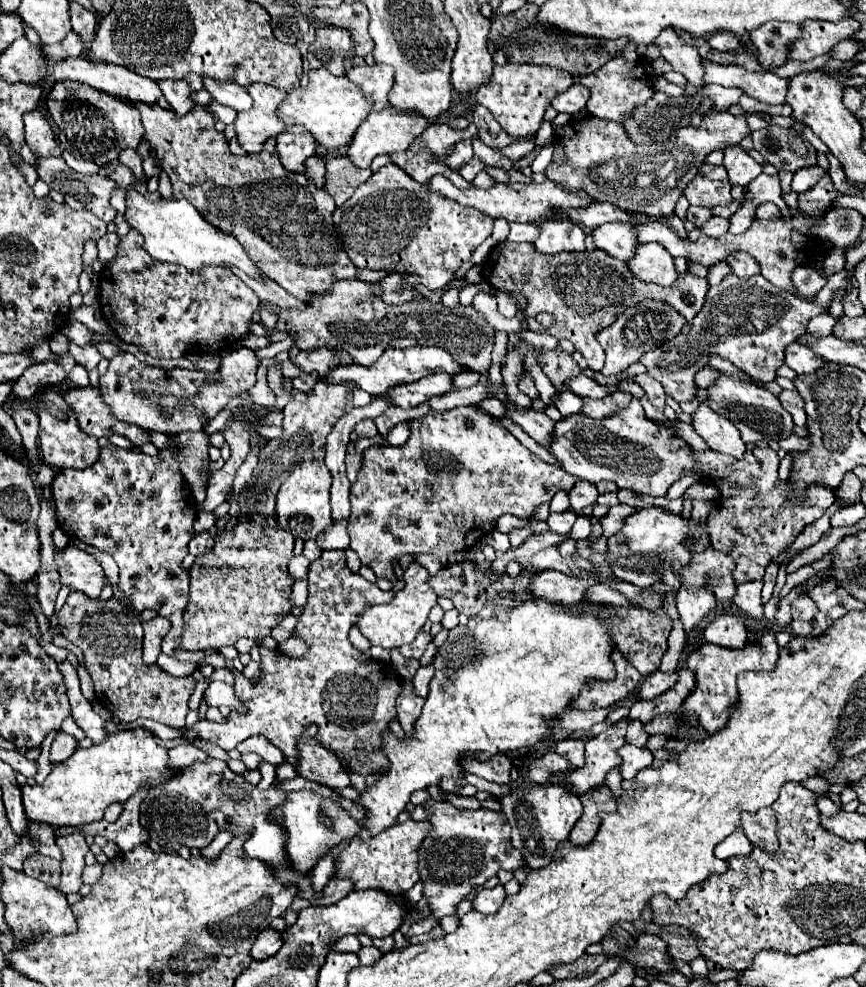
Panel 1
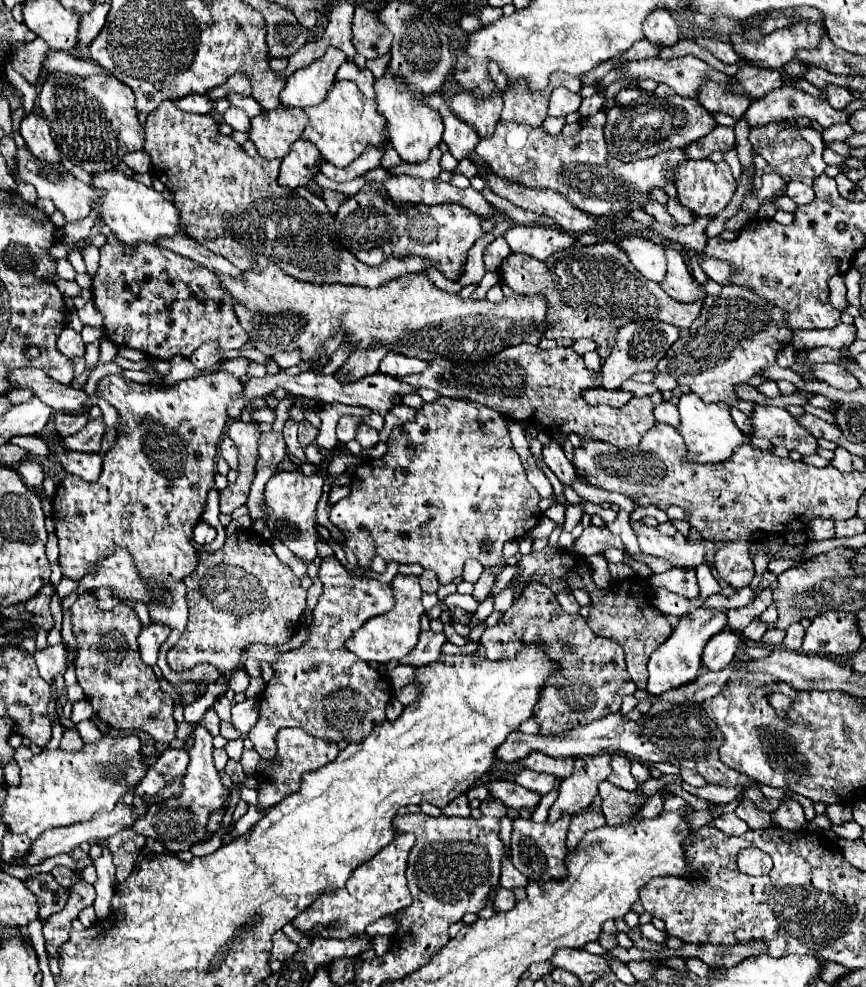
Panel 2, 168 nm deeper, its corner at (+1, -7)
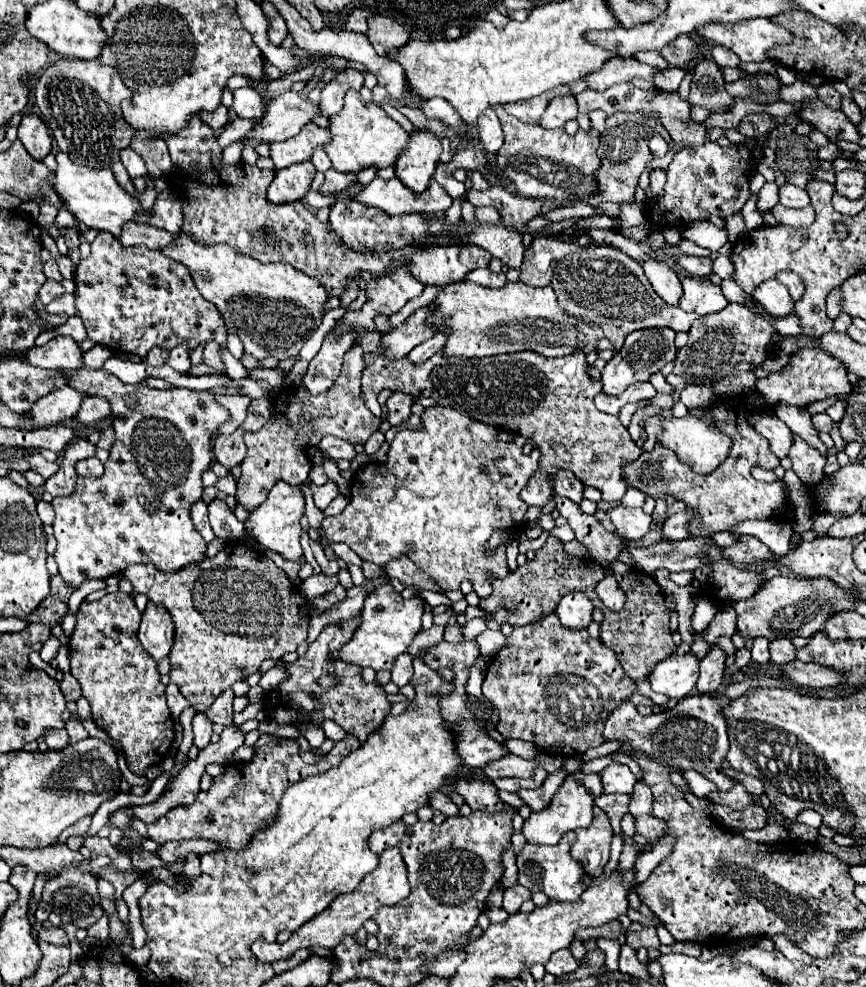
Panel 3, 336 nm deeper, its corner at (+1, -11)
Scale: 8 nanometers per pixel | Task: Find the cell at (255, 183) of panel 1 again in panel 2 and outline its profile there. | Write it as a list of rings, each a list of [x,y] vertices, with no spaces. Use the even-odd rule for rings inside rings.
[[[164,100],[156,112],[148,114],[146,124],[146,144],[144,150],[152,158],[152,174],[174,194],[174,204],[180,208],[184,222],[188,222],[188,234],[214,254],[224,256],[240,270],[266,270],[270,264],[276,264],[288,276],[300,282],[312,284],[358,284],[358,286],[380,286],[392,278],[400,278],[408,272],[422,272],[432,266],[422,258],[388,258],[382,266],[370,268],[362,262],[356,262],[348,250],[344,250],[336,238],[334,218],[328,212],[324,200],[310,192],[306,186],[298,190],[288,190],[278,186],[278,168],[280,160],[264,160],[260,156],[246,160],[242,146],[236,144],[230,136],[218,132],[218,124],[210,114],[188,114],[178,110],[170,100]]]

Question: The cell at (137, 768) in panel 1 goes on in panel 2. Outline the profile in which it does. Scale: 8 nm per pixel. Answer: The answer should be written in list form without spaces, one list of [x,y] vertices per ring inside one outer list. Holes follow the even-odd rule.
[[[104,736],[96,744],[86,744],[82,752],[42,750],[34,754],[30,748],[16,748],[16,762],[20,766],[20,784],[8,788],[8,798],[2,808],[2,822],[14,834],[28,834],[34,842],[44,830],[56,826],[70,826],[92,820],[96,812],[114,810],[116,802],[134,790],[148,772],[144,764],[142,744],[138,736]]]

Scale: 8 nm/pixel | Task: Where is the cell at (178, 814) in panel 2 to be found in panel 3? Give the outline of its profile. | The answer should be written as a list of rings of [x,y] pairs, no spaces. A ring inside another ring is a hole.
[[[196,712],[192,718],[192,730],[194,730],[194,744],[198,748],[204,748],[212,736],[212,720],[204,712]]]

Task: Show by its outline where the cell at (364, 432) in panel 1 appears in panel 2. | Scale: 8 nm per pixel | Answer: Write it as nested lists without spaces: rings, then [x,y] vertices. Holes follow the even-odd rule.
[[[360,424],[358,430],[356,430],[356,440],[360,442],[362,448],[372,448],[372,446],[376,446],[380,442],[378,430],[374,430],[374,428],[366,426],[366,424]]]

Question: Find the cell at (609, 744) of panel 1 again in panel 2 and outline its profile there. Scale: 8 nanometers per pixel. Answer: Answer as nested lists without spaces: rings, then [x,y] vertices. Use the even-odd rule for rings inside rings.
[[[610,752],[576,758],[574,774],[560,782],[560,792],[550,808],[548,820],[556,822],[562,812],[578,814],[586,810],[598,794],[598,784],[610,774]]]

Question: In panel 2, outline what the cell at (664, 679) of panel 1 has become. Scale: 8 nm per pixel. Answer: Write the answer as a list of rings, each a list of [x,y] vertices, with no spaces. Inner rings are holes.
[[[696,608],[694,612],[680,616],[678,626],[674,628],[672,636],[652,654],[652,658],[648,660],[648,694],[658,696],[664,694],[672,688],[680,688],[688,682],[692,682],[698,676],[700,670],[700,656],[702,650],[706,646],[706,642],[718,634],[722,628],[726,626],[726,614],[718,612],[718,610],[710,610],[710,608]]]

